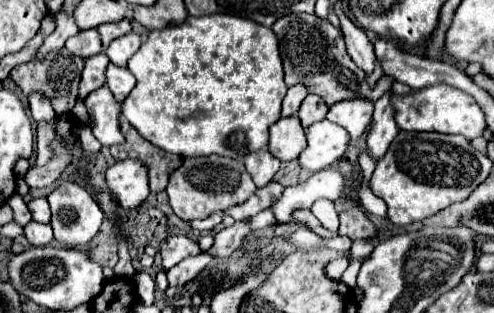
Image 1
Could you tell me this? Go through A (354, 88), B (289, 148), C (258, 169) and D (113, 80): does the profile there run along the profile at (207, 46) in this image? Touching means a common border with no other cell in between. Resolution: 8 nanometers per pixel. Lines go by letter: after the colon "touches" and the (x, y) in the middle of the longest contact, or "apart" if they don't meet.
A: touches (280, 56)
B: touches (268, 131)
C: touches (254, 151)
D: touches (133, 86)

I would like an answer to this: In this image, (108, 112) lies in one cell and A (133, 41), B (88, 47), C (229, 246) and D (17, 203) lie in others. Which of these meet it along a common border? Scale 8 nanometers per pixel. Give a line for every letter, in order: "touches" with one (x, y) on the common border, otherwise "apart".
A: apart
B: apart
C: apart
D: apart

